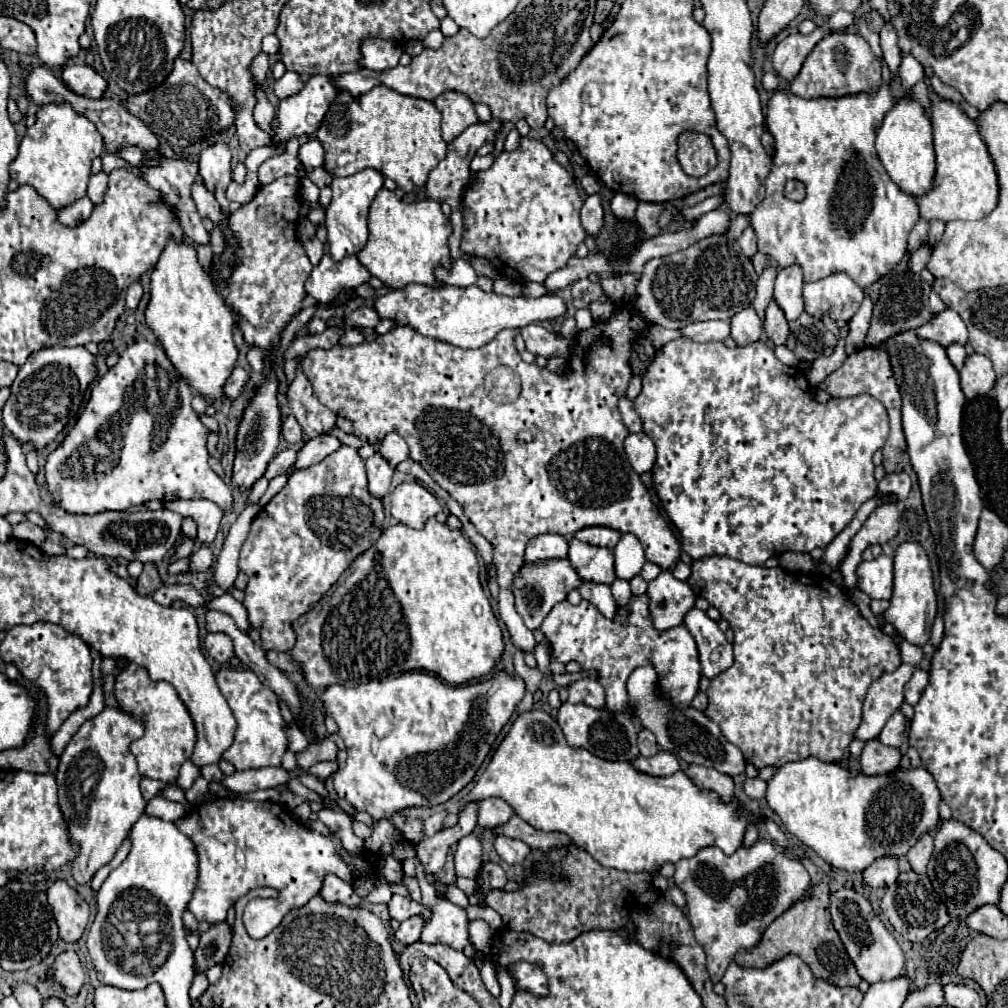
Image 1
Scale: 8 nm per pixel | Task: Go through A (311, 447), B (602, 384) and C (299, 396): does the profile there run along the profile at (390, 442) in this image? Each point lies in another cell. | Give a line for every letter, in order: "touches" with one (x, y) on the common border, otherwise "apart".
A: apart
B: touches (399, 435)
C: apart

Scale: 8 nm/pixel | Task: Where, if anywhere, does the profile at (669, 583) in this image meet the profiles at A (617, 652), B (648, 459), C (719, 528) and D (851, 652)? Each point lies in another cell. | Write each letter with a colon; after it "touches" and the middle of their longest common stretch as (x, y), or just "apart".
A: touches (651, 618)
B: apart
C: apart
D: touches (691, 588)

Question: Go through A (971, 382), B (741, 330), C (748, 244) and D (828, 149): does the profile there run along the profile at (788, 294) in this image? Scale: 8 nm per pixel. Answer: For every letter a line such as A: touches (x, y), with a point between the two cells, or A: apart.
A: apart
B: apart
C: apart
D: touches (799, 265)

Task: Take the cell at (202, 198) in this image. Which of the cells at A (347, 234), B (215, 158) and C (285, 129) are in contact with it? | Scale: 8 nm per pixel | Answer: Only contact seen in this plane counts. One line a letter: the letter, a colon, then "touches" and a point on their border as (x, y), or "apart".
A: apart
B: touches (207, 189)
C: apart

